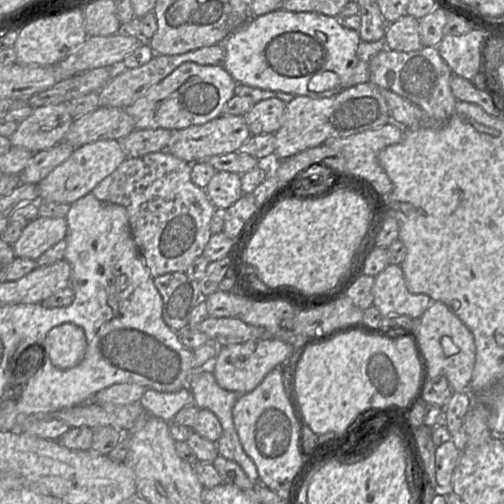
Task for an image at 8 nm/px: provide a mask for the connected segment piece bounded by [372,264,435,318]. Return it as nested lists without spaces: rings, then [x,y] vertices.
[[[388,264],[372,286],[373,305],[383,317],[407,315],[421,318],[435,300],[424,293],[411,293],[400,265]]]

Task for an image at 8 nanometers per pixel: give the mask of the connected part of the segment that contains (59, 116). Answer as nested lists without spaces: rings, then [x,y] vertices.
[[[67,103],[35,107],[9,139],[12,146],[36,153],[62,142],[73,121]]]

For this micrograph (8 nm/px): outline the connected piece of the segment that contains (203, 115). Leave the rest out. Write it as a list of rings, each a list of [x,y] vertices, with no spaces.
[[[186,62],[151,87],[144,96],[125,108],[125,111],[134,120],[136,129],[180,131],[205,124],[222,115],[224,105],[235,95],[237,84],[222,65]]]

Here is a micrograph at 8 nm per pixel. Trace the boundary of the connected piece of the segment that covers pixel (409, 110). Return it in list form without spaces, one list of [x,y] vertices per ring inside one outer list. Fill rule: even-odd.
[[[423,46],[412,52],[384,49],[369,62],[370,81],[386,100],[390,116],[407,130],[441,128],[452,116],[457,99],[452,93],[452,71],[437,47]]]

